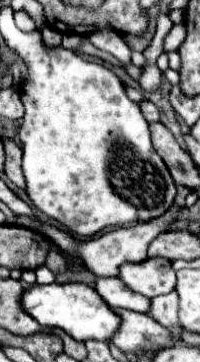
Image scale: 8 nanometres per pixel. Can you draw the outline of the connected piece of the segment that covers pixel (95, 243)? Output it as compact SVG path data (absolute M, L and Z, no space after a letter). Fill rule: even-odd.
M173 206L169 212L163 214L163 218L155 218L155 220L149 220L145 224L135 224L135 226L129 226L129 228L119 228L119 230L113 230L113 232L107 232L95 240L89 240L89 242L77 242L69 232L63 232L63 230L57 230L53 226L47 226L47 224L41 224L39 220L33 222L25 216L17 216L17 224L21 226L27 226L27 228L35 228L39 232L43 232L47 238L55 240L61 250L67 250L67 252L79 252L87 264L87 268L95 274L95 276L101 276L101 278L119 278L119 268L127 262L145 262L147 260L147 246L149 242L159 236L161 232L167 230L167 226L177 218L181 210L177 206Z

